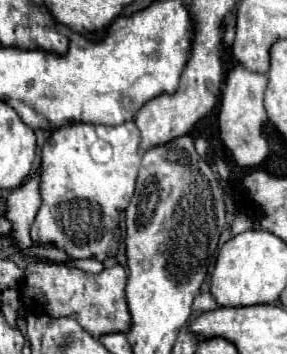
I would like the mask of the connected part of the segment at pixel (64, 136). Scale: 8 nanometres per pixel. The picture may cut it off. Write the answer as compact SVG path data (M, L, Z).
M134 122L118 126L104 124L70 124L54 130L42 148L42 206L32 224L30 236L40 246L56 246L68 254L70 260L108 260L120 248L120 212L128 206L134 194L140 152L140 130Z

